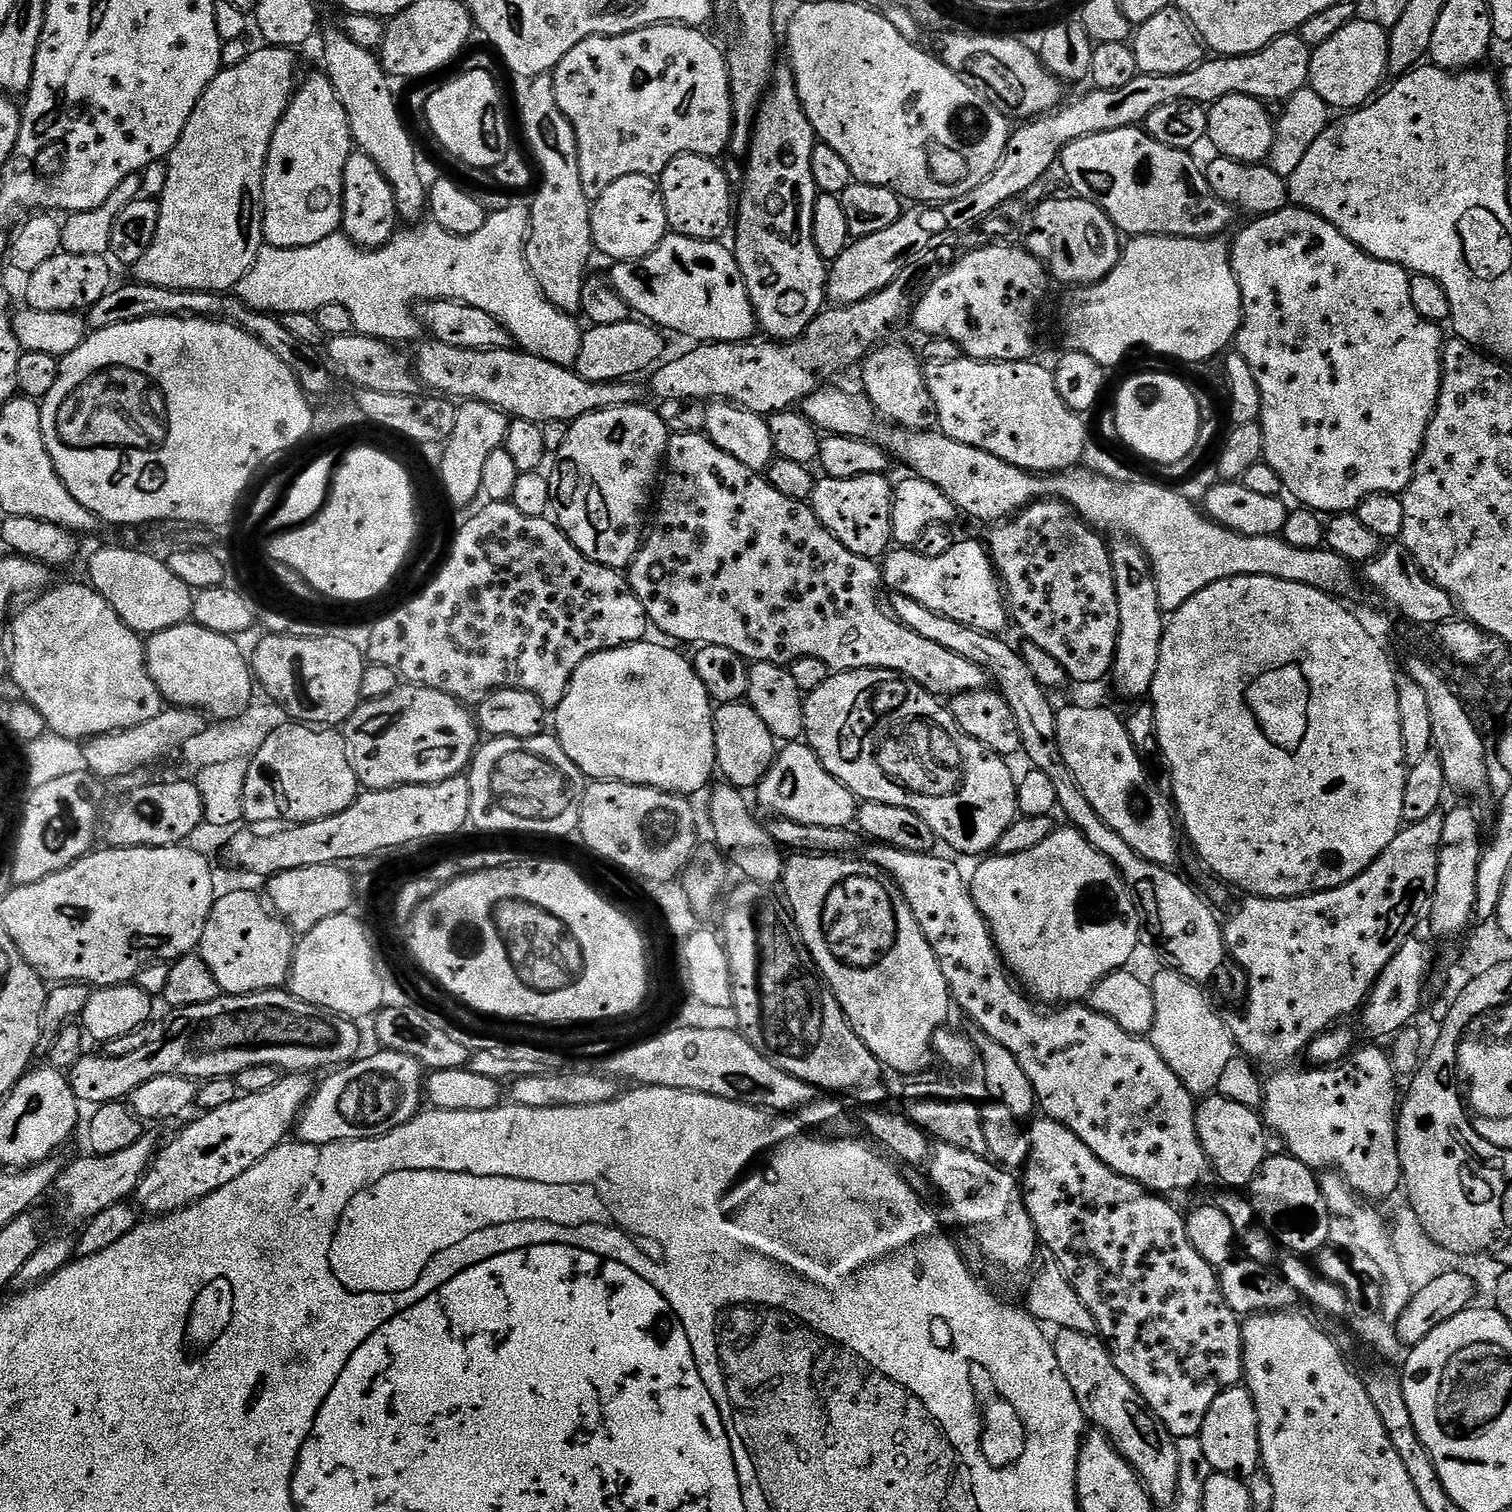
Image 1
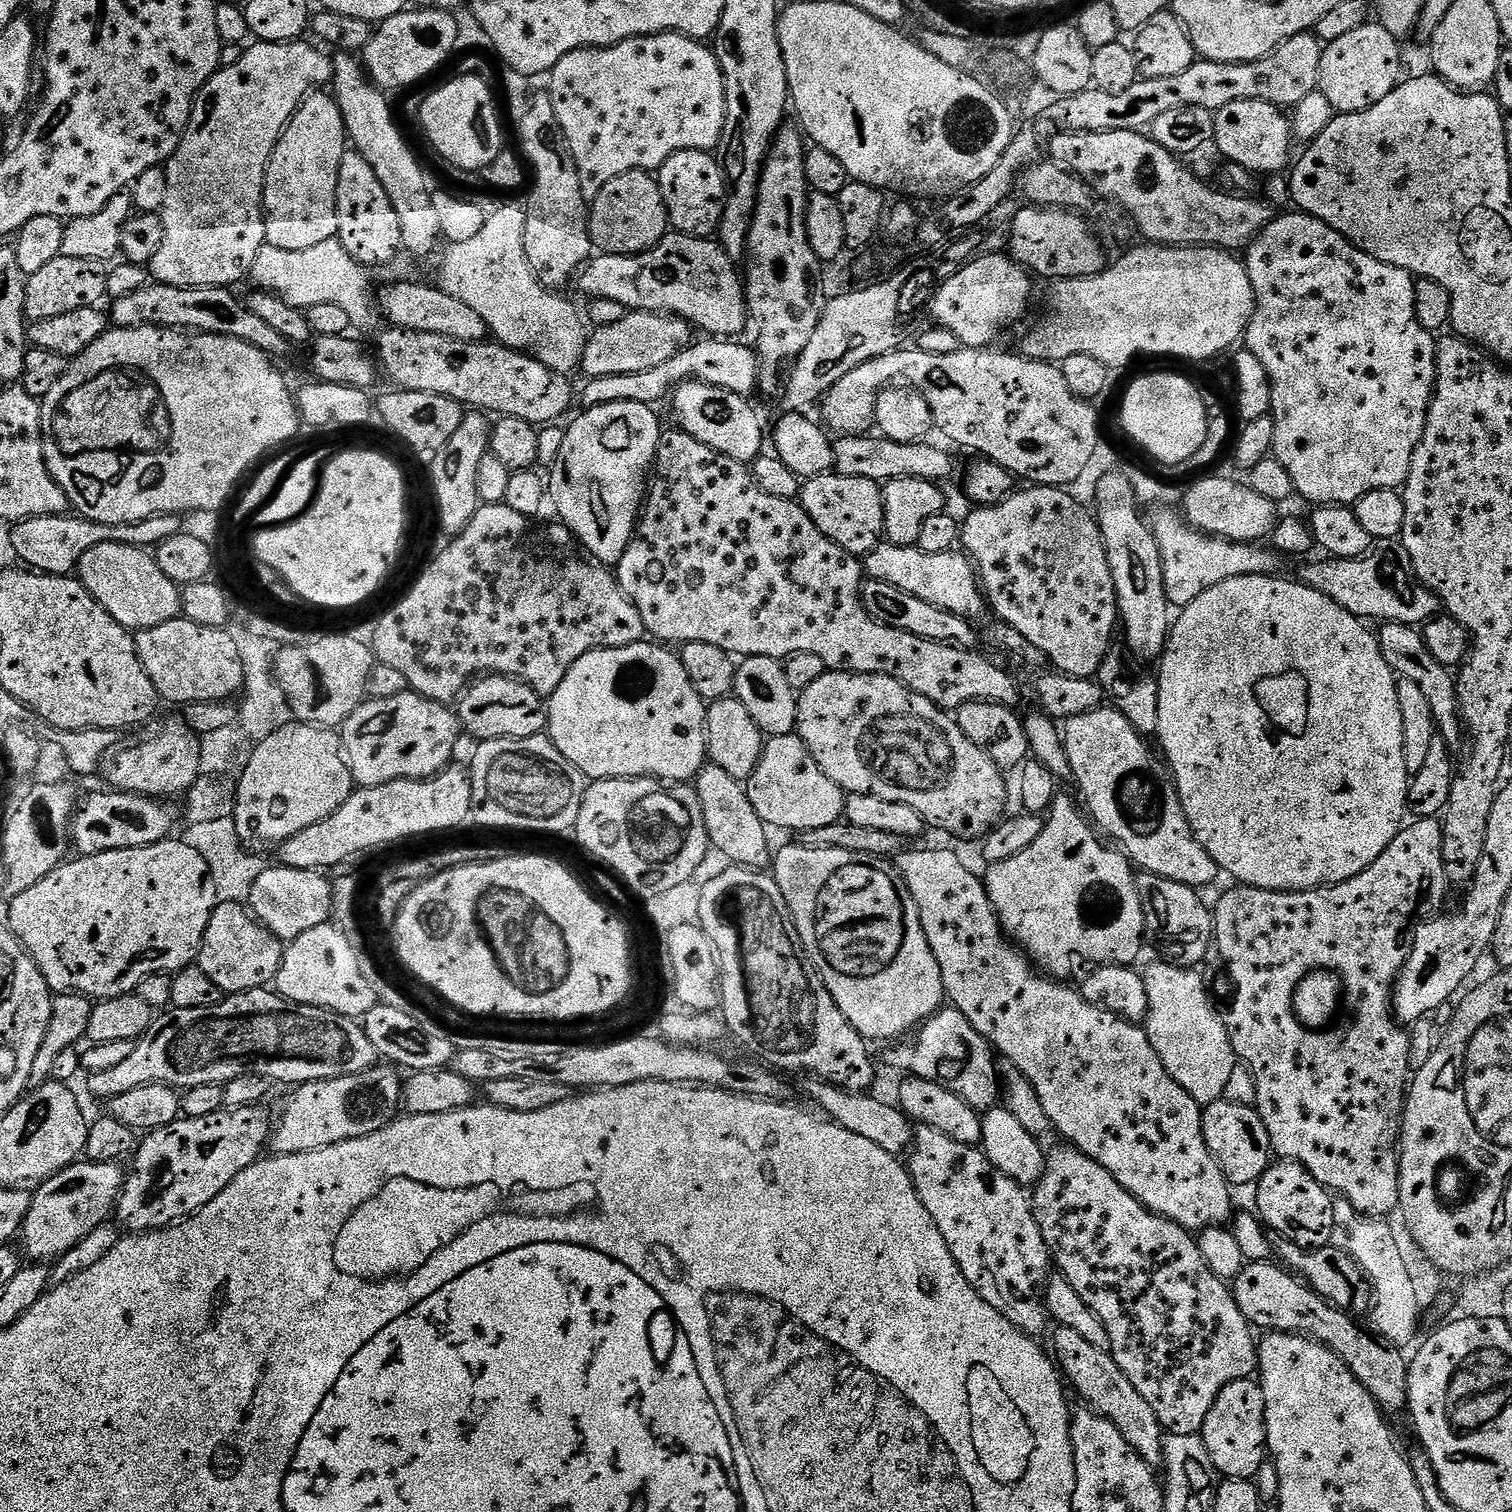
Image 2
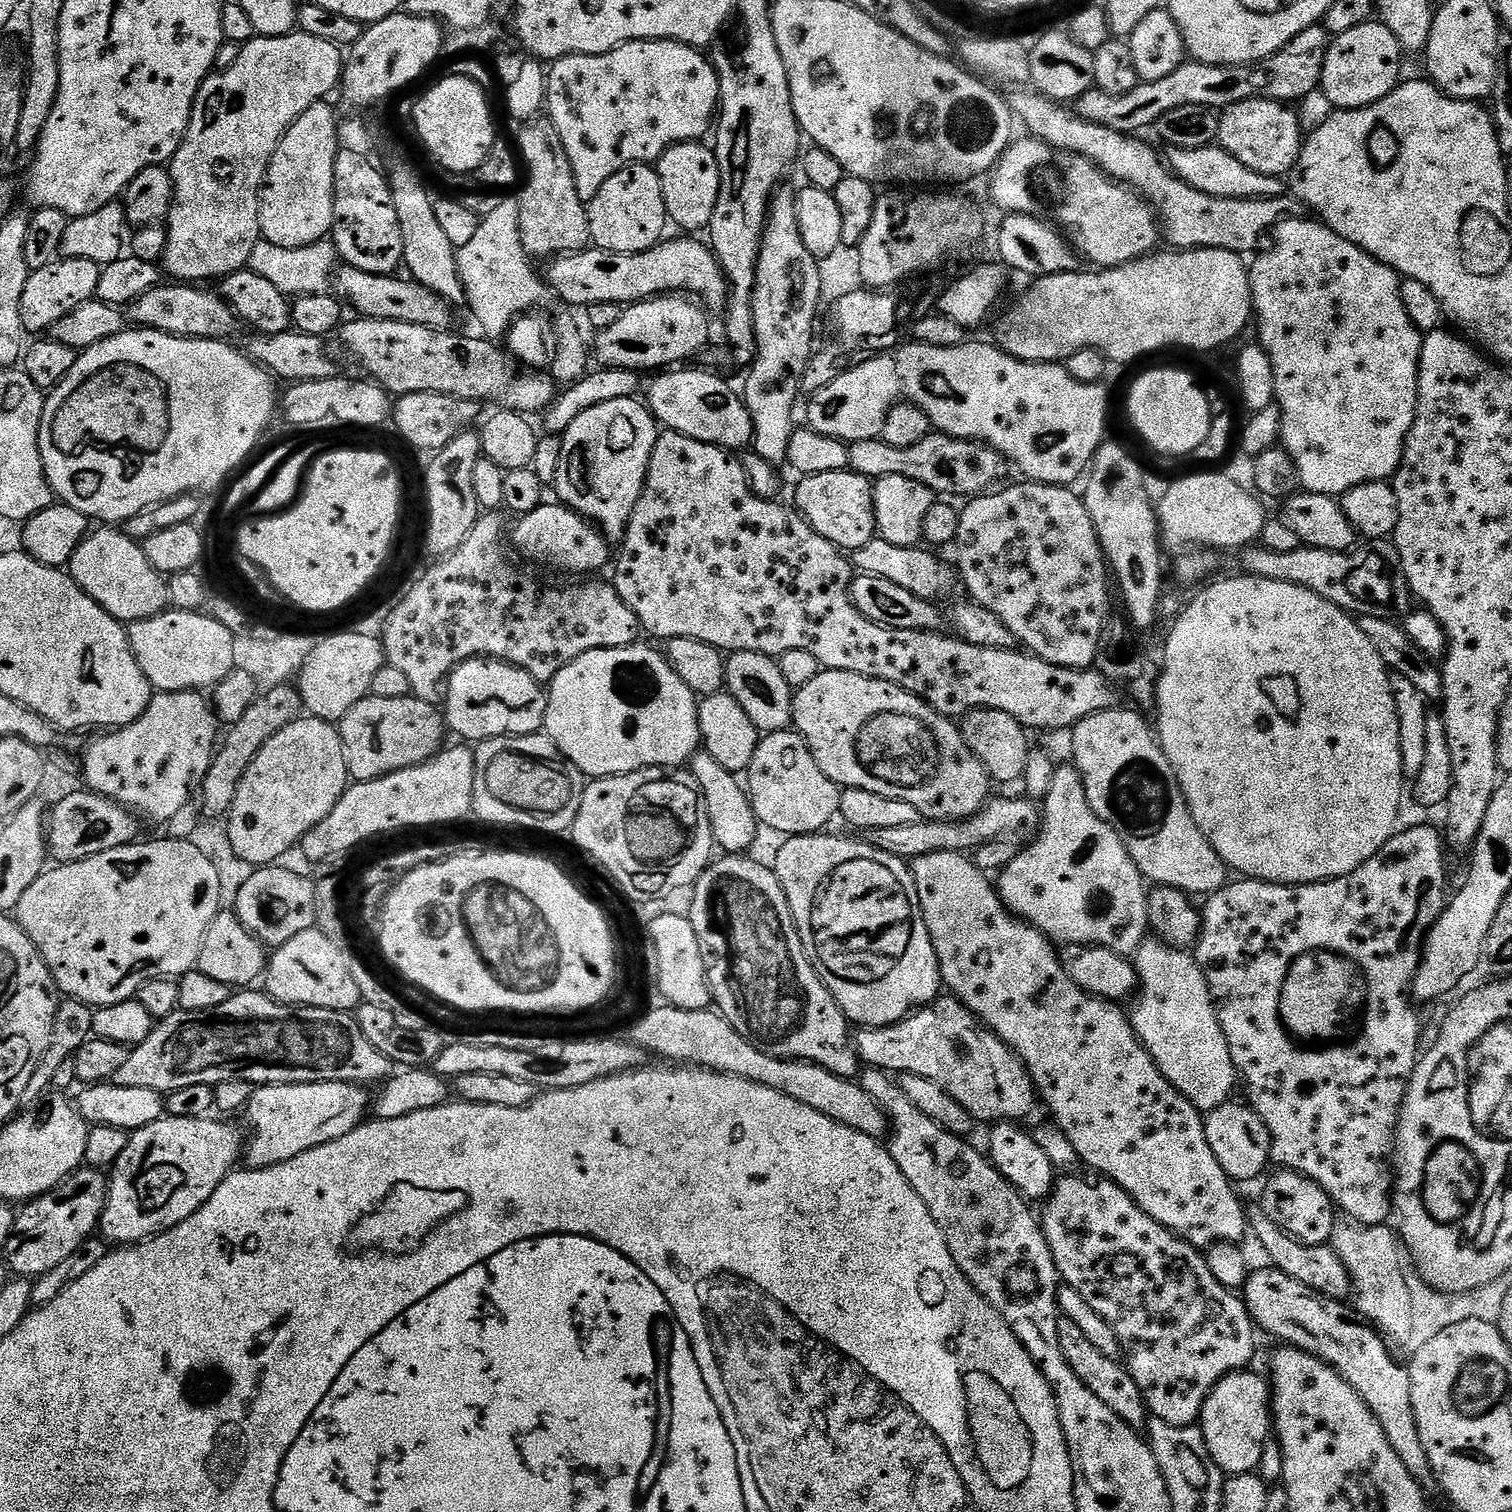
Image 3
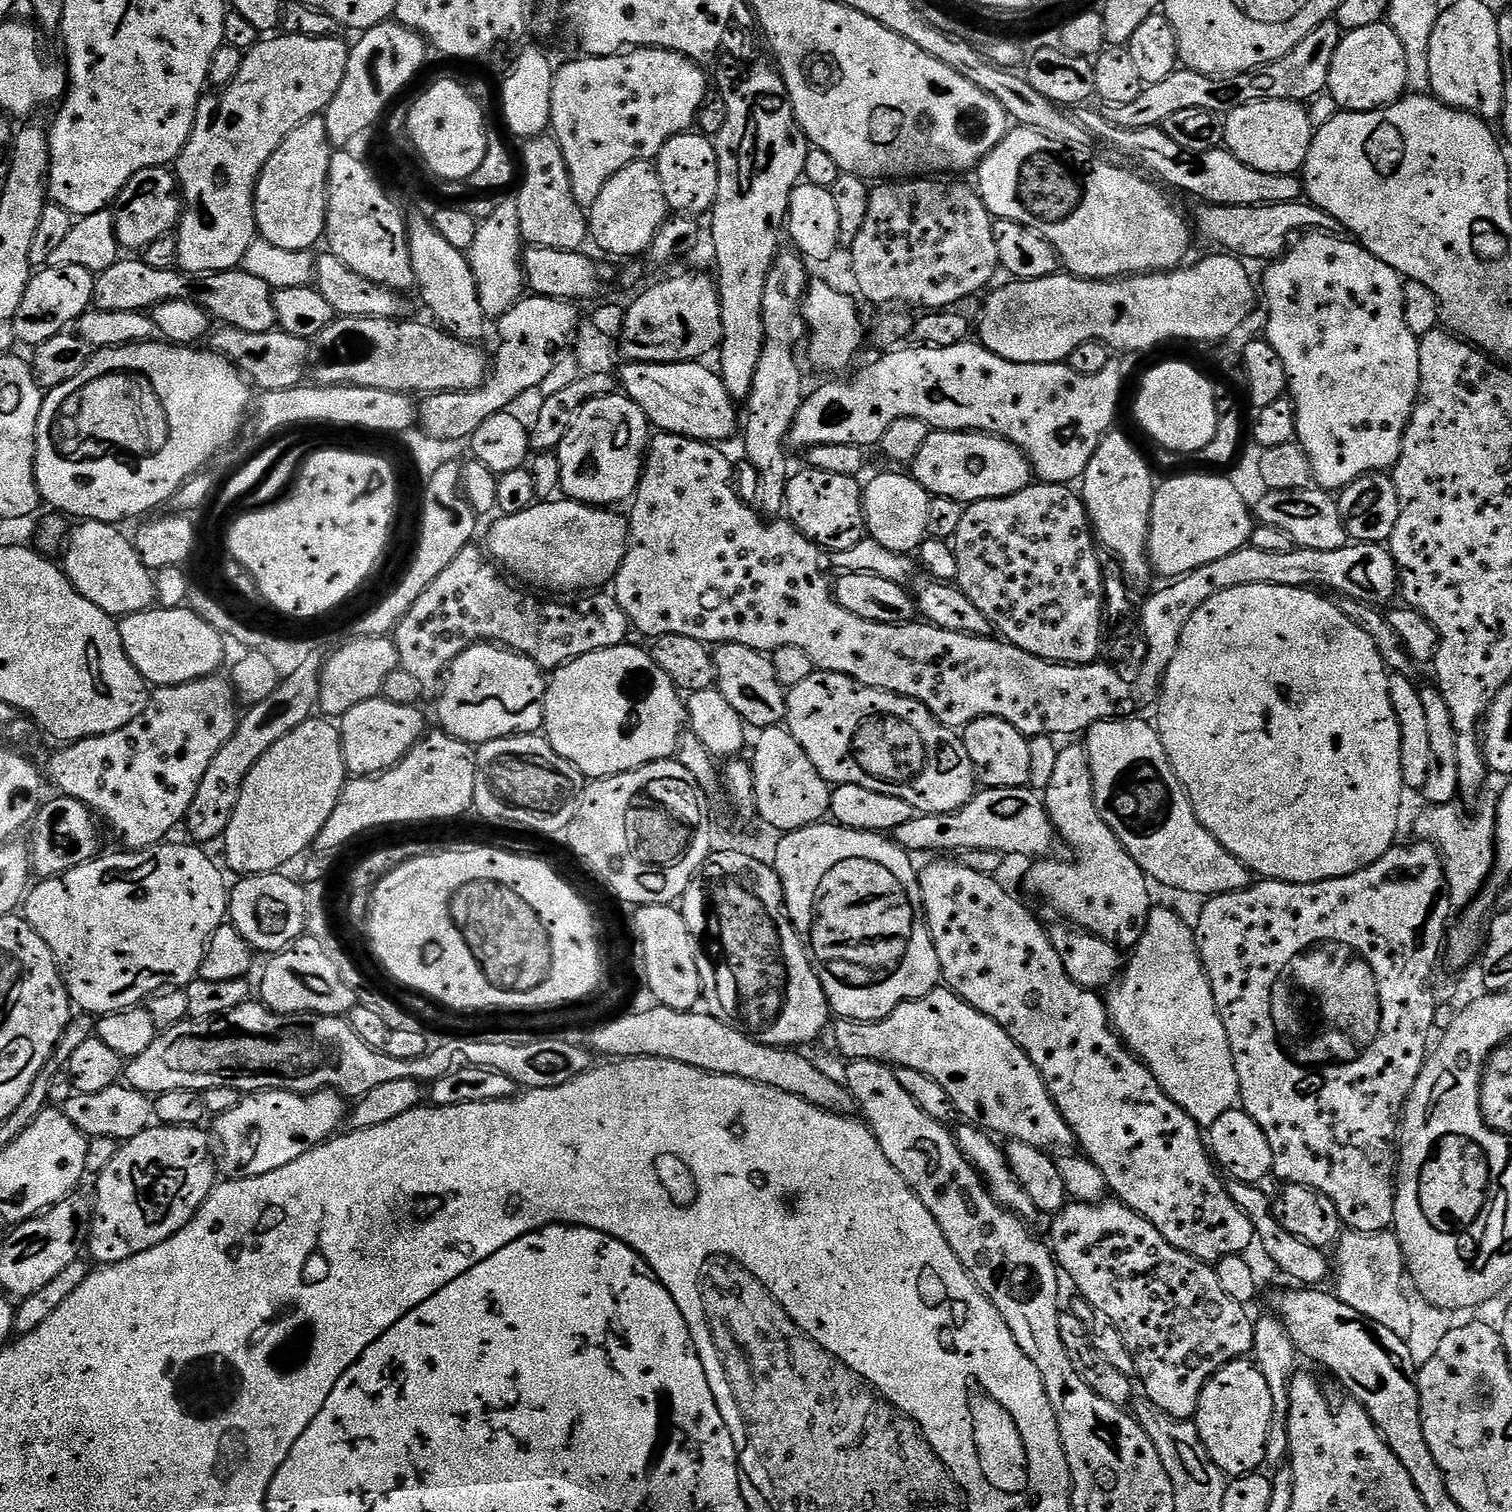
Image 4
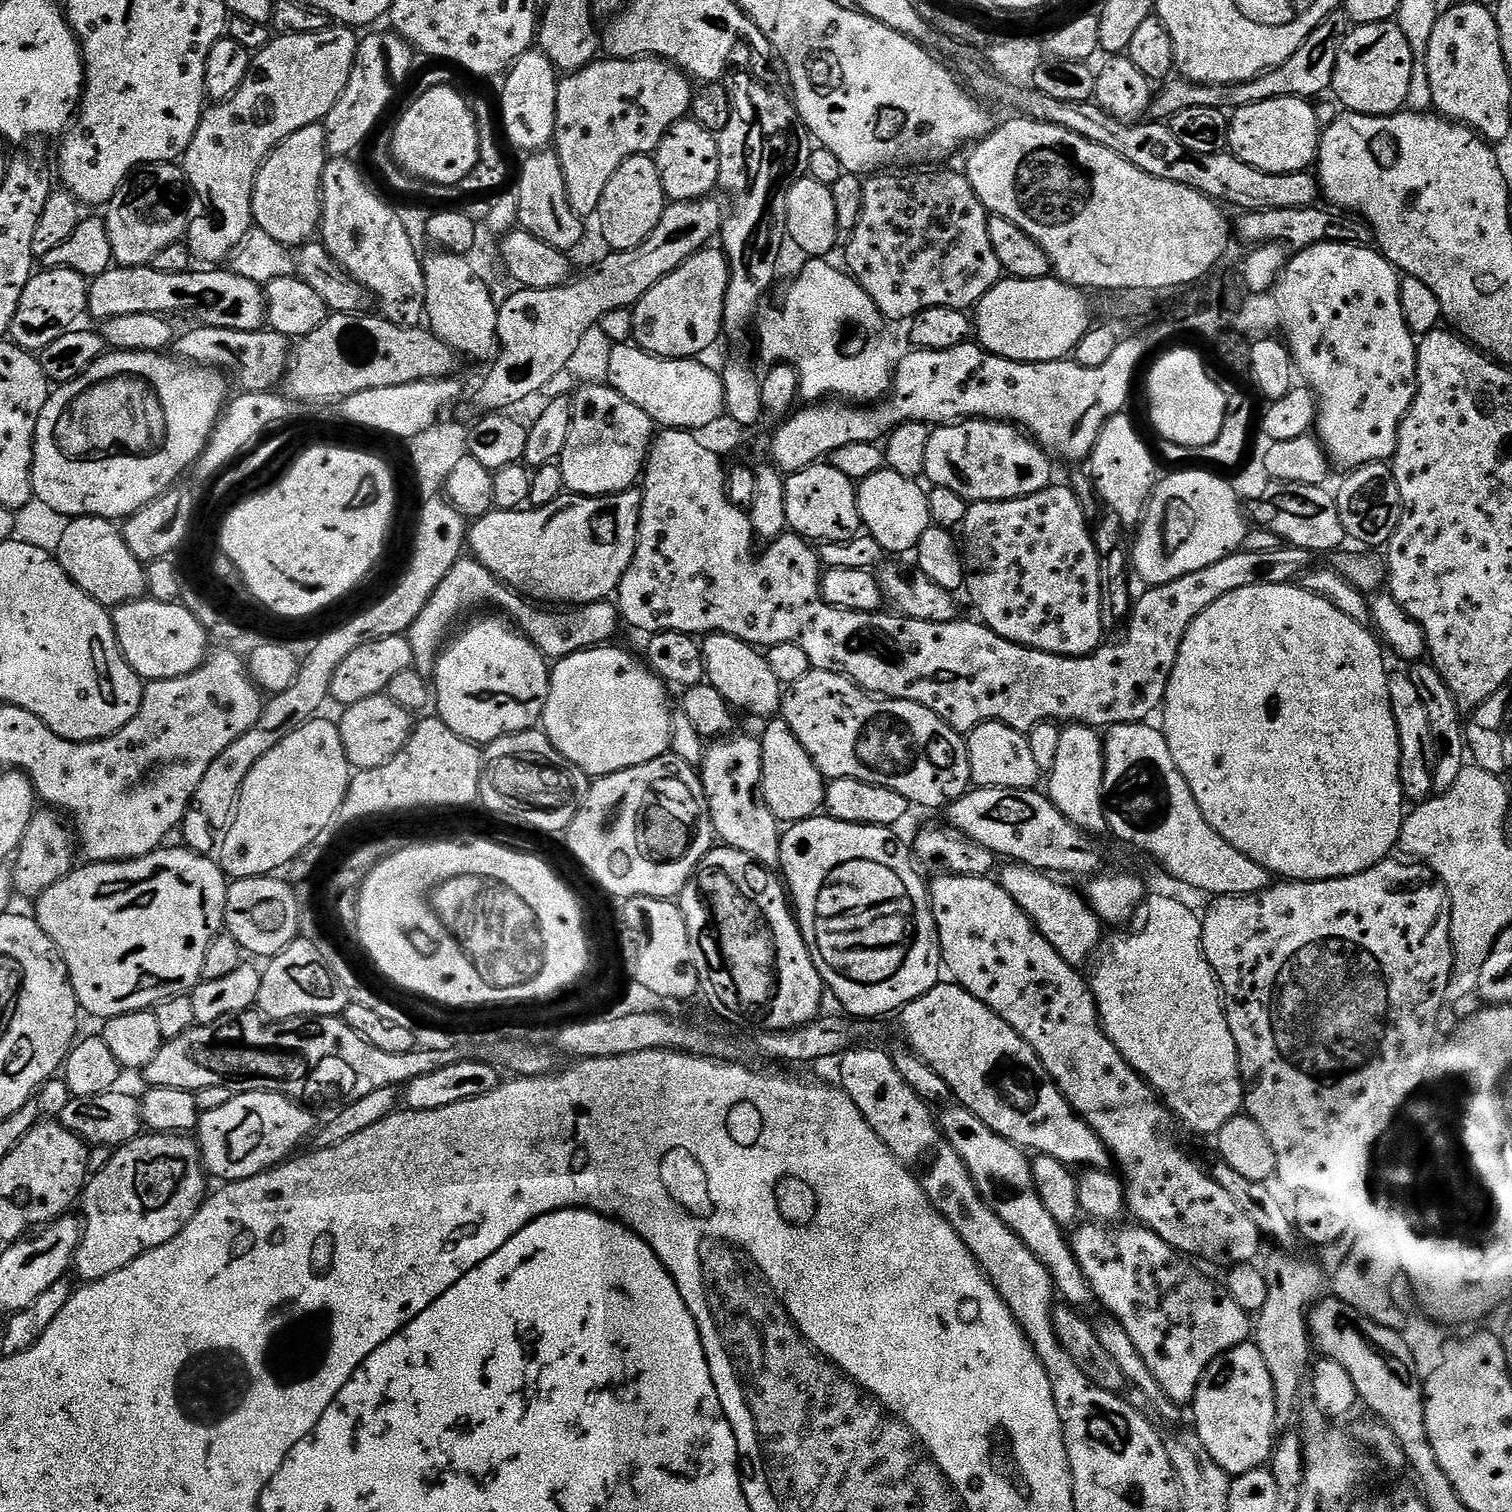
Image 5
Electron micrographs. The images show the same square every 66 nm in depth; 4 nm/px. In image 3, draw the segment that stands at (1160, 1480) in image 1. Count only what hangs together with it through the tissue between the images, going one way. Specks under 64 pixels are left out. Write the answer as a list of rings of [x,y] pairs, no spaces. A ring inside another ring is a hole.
[[[1061,1319],[1058,1326],[1058,1342],[1062,1342],[1062,1354],[1066,1354],[1066,1362],[1070,1362],[1070,1370],[1086,1382],[1090,1390],[1094,1390],[1094,1395],[1101,1402],[1106,1402],[1122,1422],[1126,1422],[1131,1428],[1140,1430],[1147,1425],[1150,1419],[1148,1405],[1142,1398],[1142,1390],[1138,1390],[1138,1382],[1134,1382],[1131,1372],[1120,1360],[1106,1358],[1102,1350],[1096,1349],[1092,1343],[1086,1339],[1086,1334],[1082,1334],[1082,1326],[1074,1326],[1074,1322]]]

